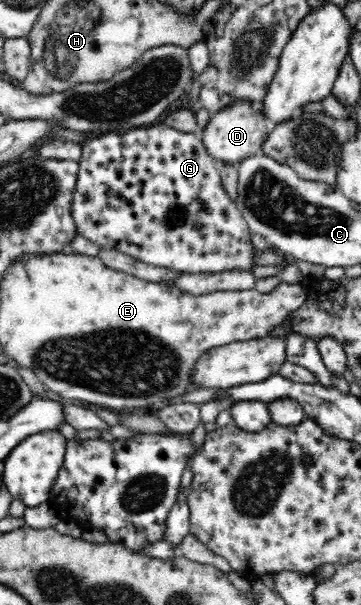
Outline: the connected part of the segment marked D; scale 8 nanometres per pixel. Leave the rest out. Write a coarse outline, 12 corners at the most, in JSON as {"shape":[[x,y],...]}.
{"shape":[[236,102],[201,141],[218,165],[242,164],[269,135],[264,112]]}

